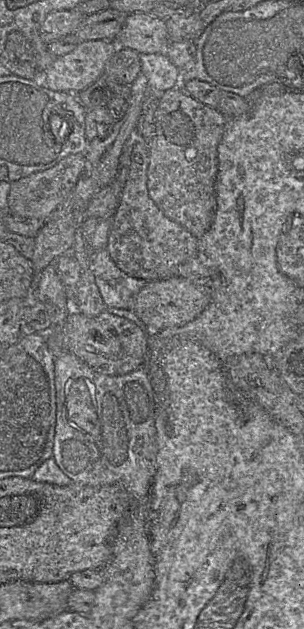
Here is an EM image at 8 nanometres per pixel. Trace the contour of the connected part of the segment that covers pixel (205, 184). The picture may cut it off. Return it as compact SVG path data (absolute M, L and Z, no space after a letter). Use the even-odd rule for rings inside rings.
M181 85L162 93L155 112L155 136L149 143L147 189L171 220L197 238L210 228L216 208L217 148L228 118L185 92Z

